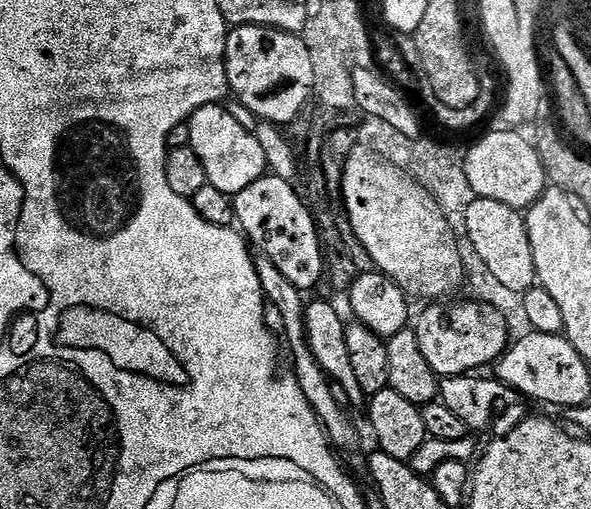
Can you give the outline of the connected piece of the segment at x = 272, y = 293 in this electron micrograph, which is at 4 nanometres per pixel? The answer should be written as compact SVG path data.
M258 257L254 261L256 274L259 276L260 285L263 288L266 301L271 302L281 312L285 328L283 330L283 340L287 342L291 360L293 362L293 379L299 388L303 391L303 396L308 404L314 410L317 420L324 429L326 436L330 440L332 447L343 457L344 465L352 472L364 473L367 468L367 458L364 451L359 450L361 444L361 436L356 426L351 422L350 418L345 414L344 407L337 404L329 390L330 380L324 371L316 362L310 347L308 346L306 330L305 330L305 300L302 293L295 288L287 278L280 273L279 268L273 262L265 257Z

